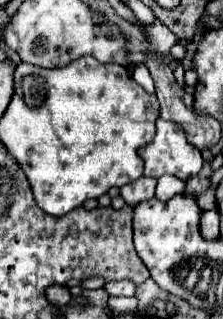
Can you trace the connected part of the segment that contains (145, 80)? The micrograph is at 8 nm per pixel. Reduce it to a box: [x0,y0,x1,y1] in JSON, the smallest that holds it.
[132,63,154,93]

